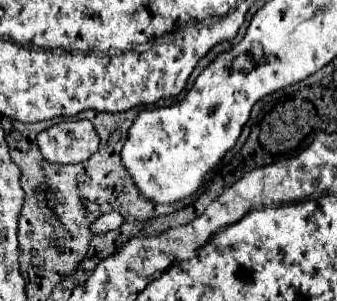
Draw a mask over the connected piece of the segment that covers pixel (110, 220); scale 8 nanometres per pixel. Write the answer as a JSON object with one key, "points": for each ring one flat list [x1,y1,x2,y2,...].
{"points":[[107,213,107,215,101,215,93,225,91,225,91,231,93,233,107,233,111,229,117,229,125,219,119,215,119,213]]}

